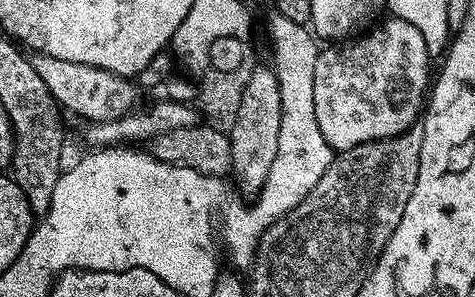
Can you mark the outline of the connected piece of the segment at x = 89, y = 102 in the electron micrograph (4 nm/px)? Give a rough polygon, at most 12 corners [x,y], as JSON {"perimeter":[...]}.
{"perimeter":[[30,57],[67,114],[93,123],[139,104],[135,82],[86,63]]}

